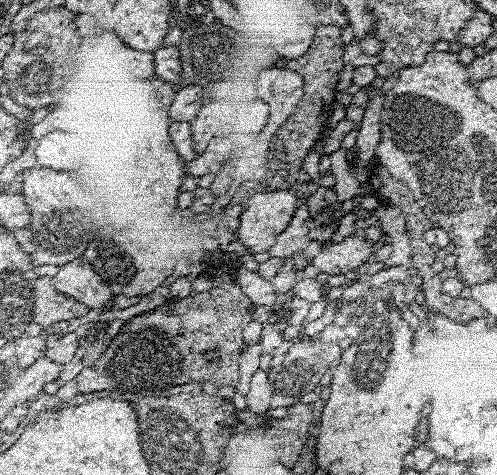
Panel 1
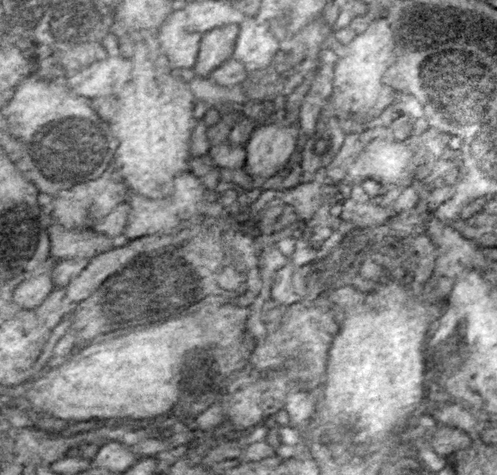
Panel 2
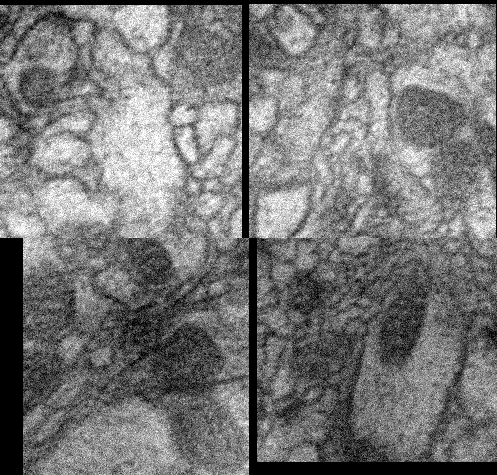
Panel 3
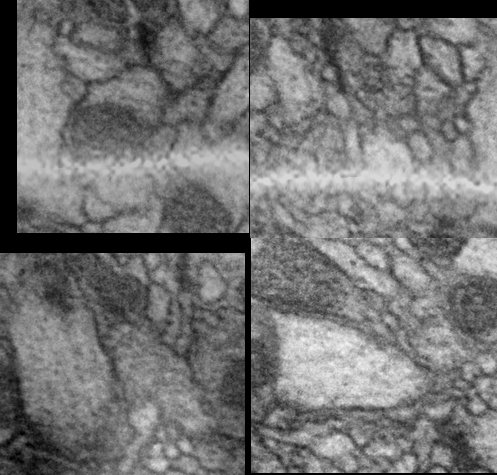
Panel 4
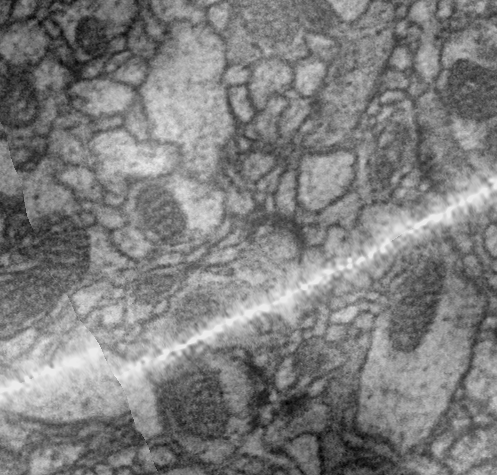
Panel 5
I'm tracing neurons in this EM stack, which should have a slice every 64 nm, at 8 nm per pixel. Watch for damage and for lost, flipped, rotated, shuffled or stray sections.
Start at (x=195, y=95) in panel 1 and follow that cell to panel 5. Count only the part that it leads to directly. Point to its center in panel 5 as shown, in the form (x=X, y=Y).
(x=235, y=75)

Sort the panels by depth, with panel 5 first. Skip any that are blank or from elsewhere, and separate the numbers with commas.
5, 3, 1, 4, 2

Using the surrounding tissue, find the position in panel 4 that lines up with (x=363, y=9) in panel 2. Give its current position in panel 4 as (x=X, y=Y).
(x=293, y=27)

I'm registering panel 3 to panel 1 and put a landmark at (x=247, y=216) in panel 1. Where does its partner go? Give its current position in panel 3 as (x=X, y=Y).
(x=259, y=217)

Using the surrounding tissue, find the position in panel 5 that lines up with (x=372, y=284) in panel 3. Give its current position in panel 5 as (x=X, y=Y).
(x=382, y=278)

